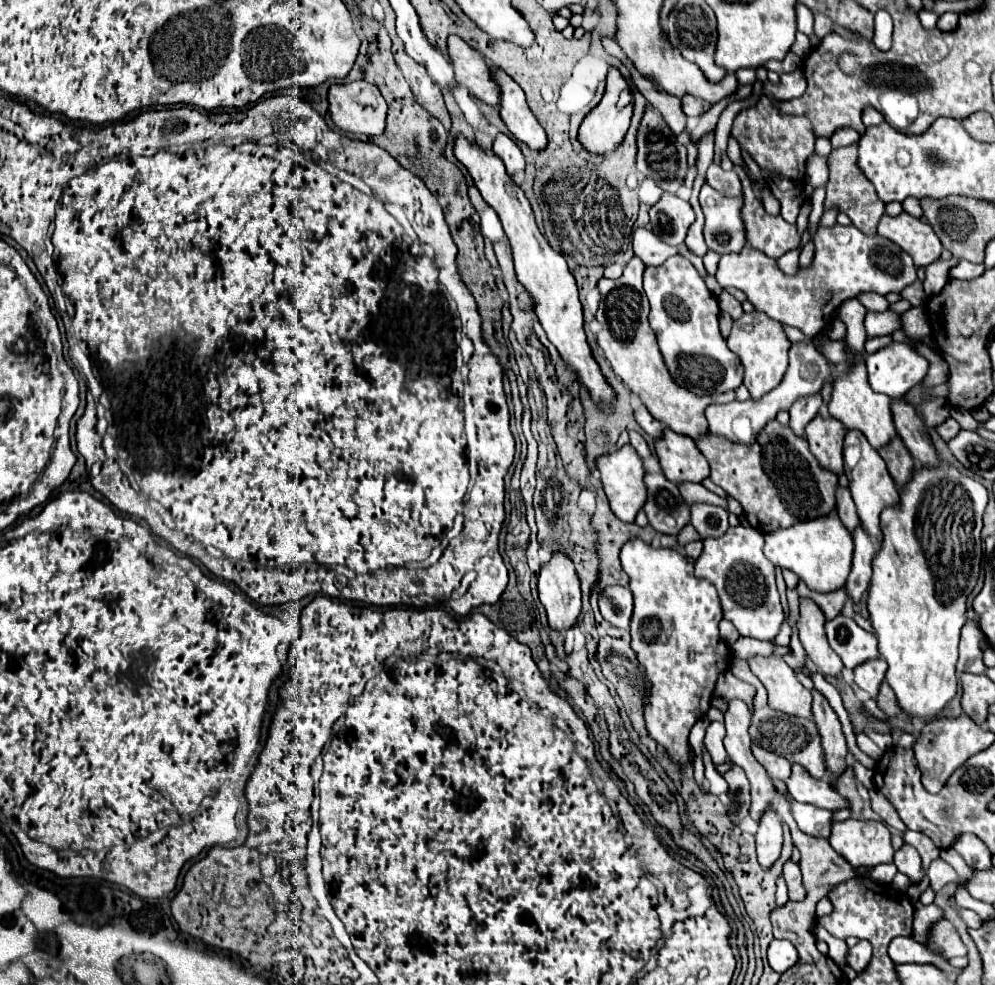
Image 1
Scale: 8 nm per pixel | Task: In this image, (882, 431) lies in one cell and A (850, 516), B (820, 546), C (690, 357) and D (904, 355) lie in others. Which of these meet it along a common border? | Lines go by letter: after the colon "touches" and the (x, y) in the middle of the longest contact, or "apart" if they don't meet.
A: apart
B: apart
C: apart
D: touches (868, 381)

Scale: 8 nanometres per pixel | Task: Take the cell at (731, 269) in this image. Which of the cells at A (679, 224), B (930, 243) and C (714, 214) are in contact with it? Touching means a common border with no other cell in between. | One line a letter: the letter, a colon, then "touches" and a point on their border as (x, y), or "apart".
A: apart
B: touches (899, 247)
C: touches (734, 252)

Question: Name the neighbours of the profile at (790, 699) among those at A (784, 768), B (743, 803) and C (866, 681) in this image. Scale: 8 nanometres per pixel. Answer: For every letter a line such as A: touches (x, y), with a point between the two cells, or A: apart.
A: apart
B: apart
C: apart

